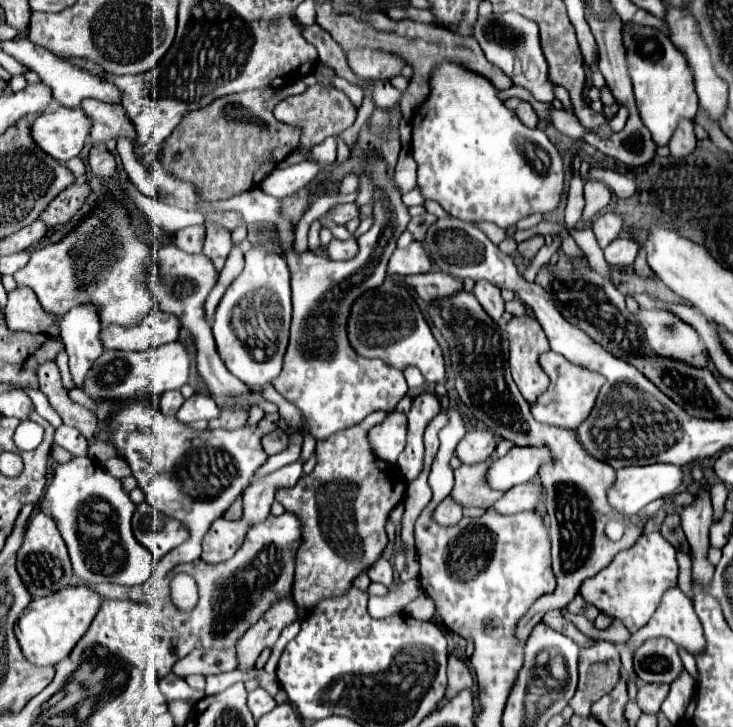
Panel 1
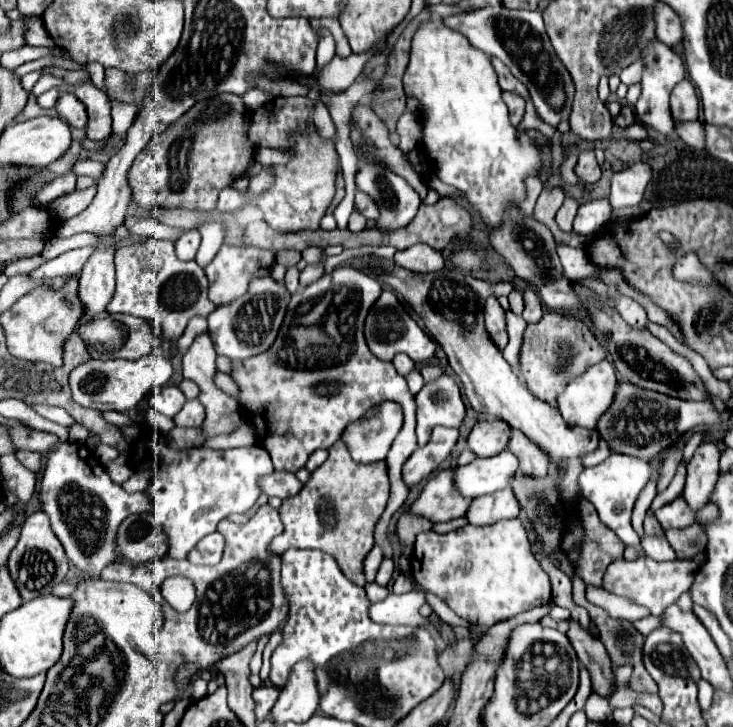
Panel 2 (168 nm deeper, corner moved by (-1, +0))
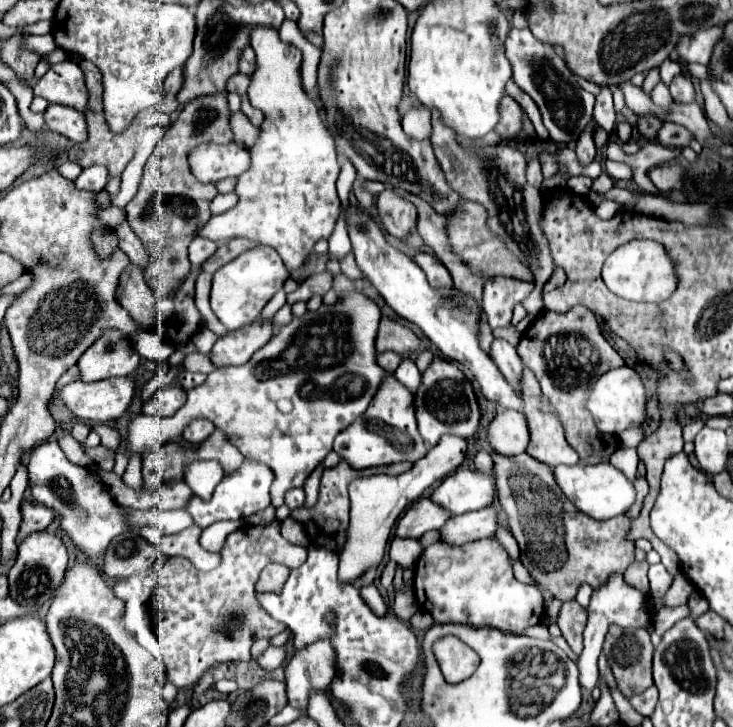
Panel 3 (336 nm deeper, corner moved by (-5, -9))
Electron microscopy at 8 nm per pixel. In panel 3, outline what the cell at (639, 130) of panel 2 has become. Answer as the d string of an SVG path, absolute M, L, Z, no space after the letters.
M666 122L658 134L658 140L662 142L662 146L688 146L694 140L694 136L684 126Z

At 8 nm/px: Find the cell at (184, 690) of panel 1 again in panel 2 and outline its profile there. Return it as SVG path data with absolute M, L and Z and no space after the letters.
M194 679L192 681L192 691L190 691L190 697L196 701L196 699L202 699L208 695L208 683L204 679Z

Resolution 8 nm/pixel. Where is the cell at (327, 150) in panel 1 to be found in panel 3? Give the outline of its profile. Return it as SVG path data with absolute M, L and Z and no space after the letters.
M204 142L190 150L188 164L200 182L216 182L226 176L242 174L248 168L248 152L236 142Z

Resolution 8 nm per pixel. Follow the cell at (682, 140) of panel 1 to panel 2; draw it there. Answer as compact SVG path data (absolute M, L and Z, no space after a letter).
M684 79L682 85L676 85L670 97L672 107L672 119L676 121L696 121L698 119L698 97L694 91L694 85Z

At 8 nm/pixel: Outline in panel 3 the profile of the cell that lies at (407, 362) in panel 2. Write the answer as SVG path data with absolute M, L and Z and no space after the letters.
M382 352L382 354L378 354L376 360L378 360L380 366L384 366L386 372L394 372L398 368L398 364L400 364L402 358L396 352Z

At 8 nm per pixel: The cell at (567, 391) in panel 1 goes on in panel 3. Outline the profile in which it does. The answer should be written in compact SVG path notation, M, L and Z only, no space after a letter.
M620 366L620 368L608 370L606 374L602 374L600 380L596 382L586 406L600 432L620 434L626 428L640 426L646 420L646 388L644 388L644 382L642 382L640 374L636 372L636 368Z

